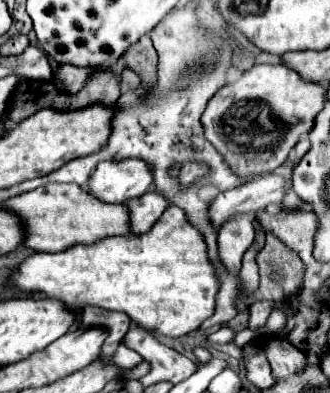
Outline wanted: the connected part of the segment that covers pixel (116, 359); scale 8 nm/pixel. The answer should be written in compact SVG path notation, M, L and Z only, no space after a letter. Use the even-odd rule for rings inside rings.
M121 344L117 348L113 357L111 357L111 365L115 363L115 367L119 369L135 369L143 359L139 357L139 353L135 353L133 349L126 348L125 345Z

